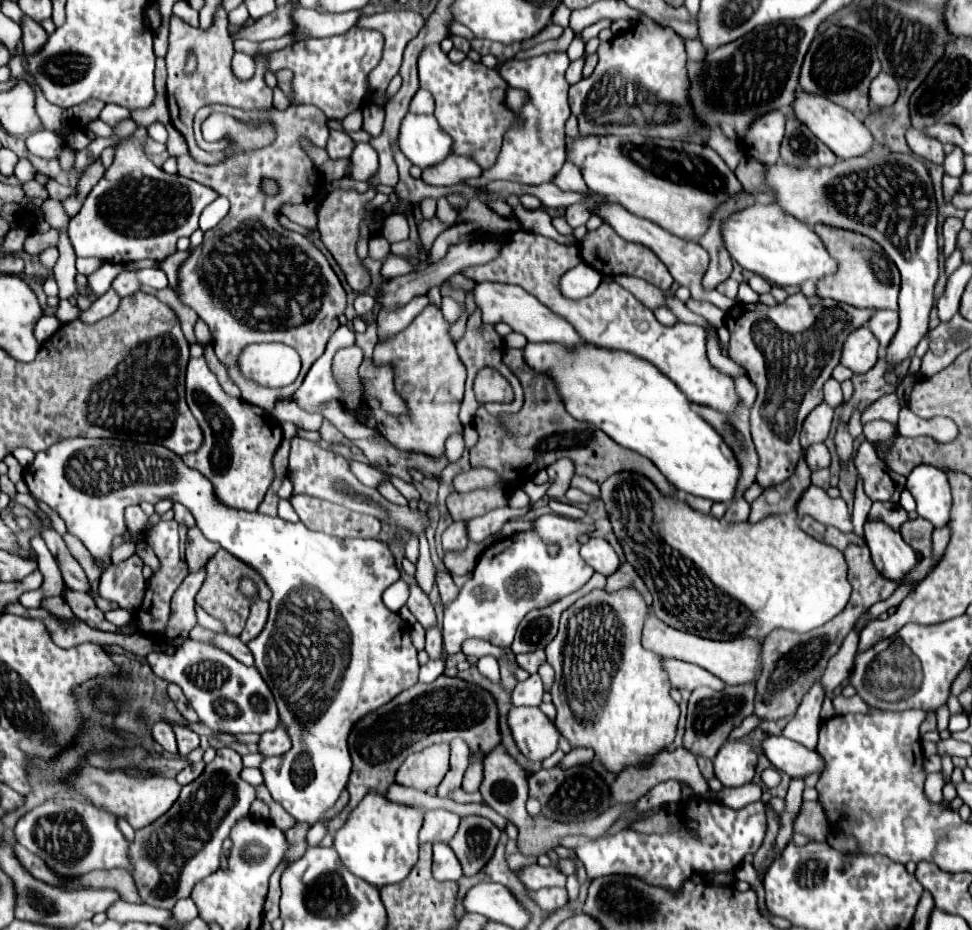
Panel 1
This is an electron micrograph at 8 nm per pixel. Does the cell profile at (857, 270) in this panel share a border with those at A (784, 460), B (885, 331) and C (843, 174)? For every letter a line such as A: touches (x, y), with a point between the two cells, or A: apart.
A: touches (845, 303)
B: touches (886, 308)
C: touches (879, 245)

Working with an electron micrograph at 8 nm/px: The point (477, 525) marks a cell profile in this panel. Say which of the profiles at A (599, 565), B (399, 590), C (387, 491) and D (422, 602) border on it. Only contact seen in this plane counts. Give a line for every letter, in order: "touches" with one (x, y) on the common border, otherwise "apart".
A: apart
B: apart
C: apart
D: apart

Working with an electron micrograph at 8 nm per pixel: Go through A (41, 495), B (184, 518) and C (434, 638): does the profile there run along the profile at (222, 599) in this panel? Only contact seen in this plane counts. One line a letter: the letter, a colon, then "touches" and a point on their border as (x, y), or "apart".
A: touches (251, 569)
B: apart
C: apart

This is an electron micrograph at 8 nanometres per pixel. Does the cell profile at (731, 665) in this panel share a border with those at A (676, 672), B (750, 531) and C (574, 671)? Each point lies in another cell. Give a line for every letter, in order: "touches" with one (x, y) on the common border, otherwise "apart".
A: touches (699, 667)
B: touches (700, 635)
C: touches (642, 643)

